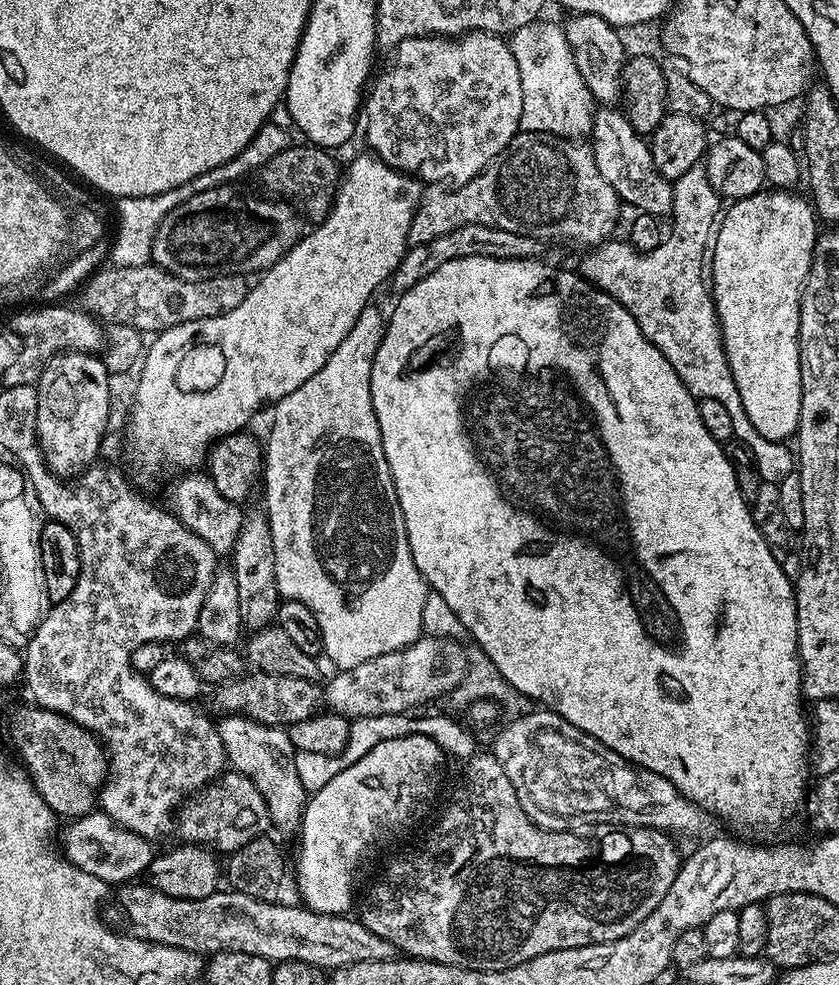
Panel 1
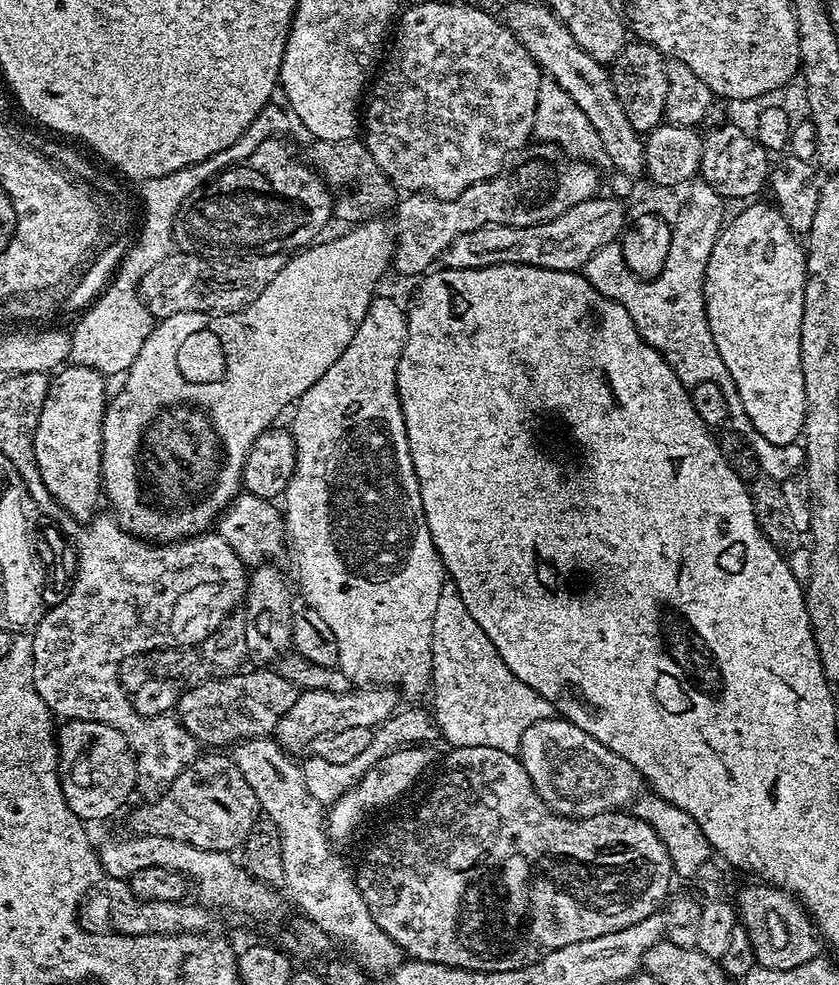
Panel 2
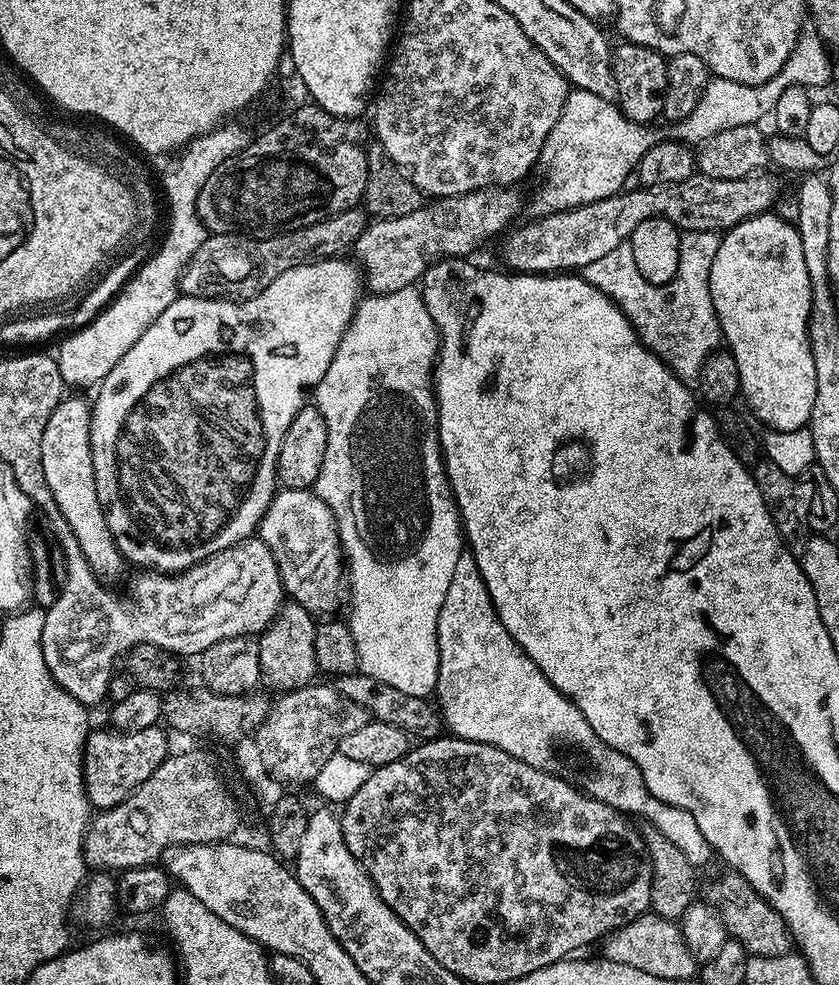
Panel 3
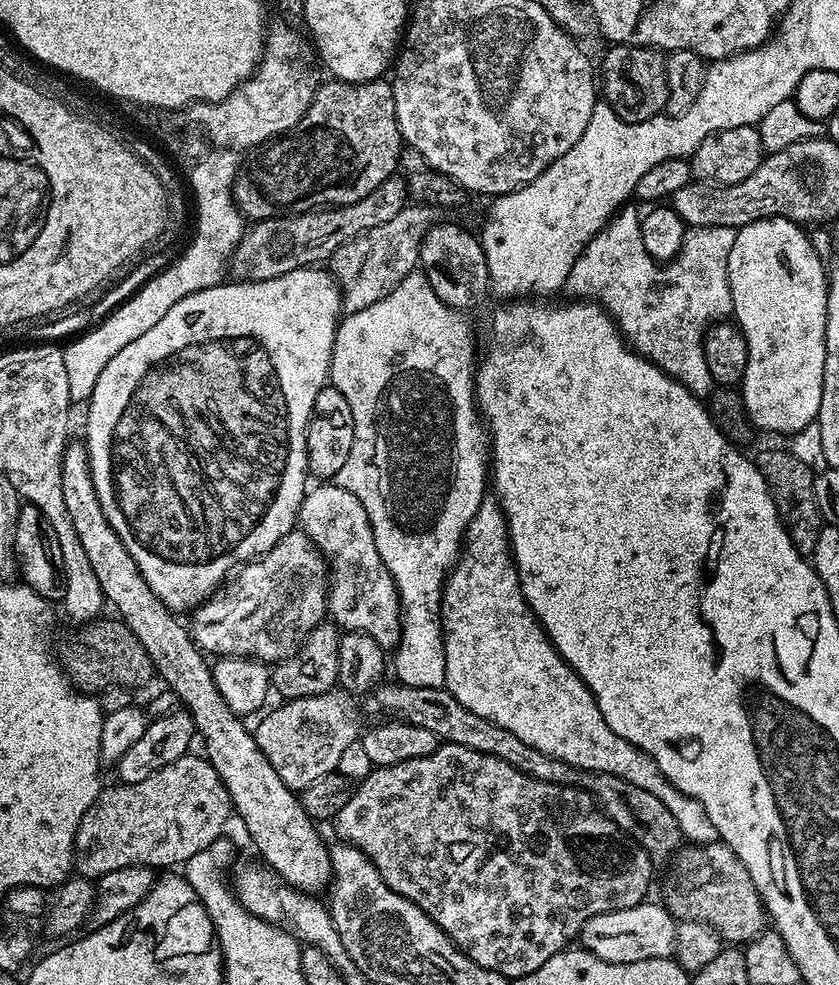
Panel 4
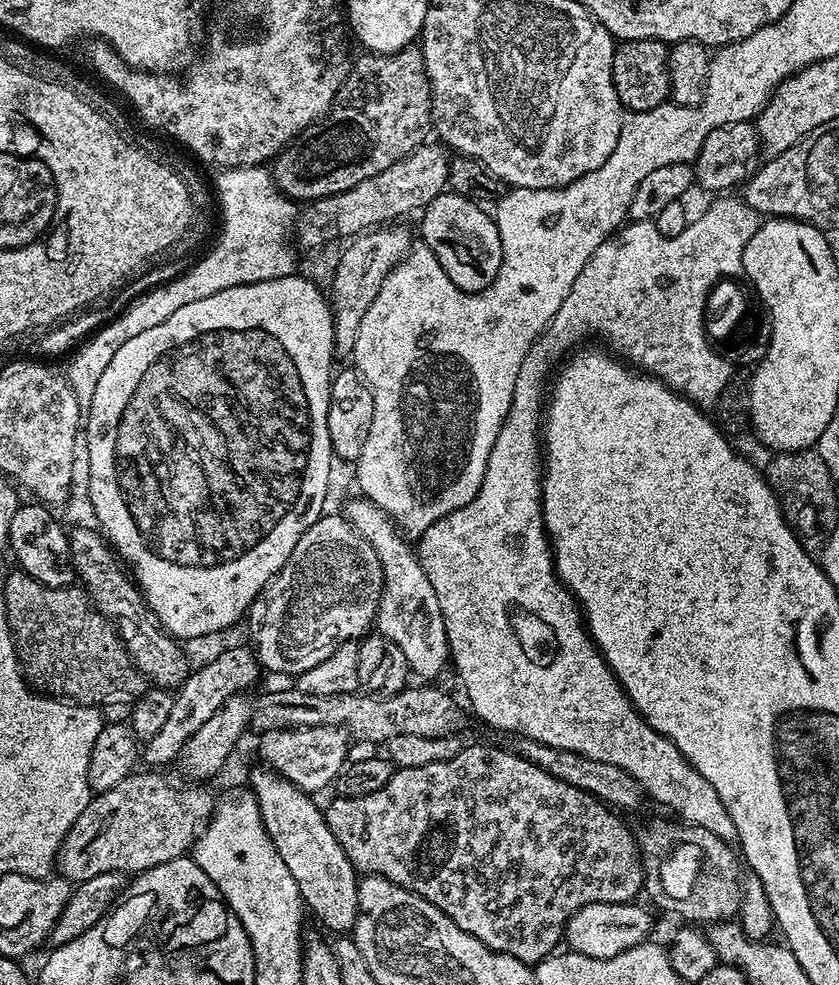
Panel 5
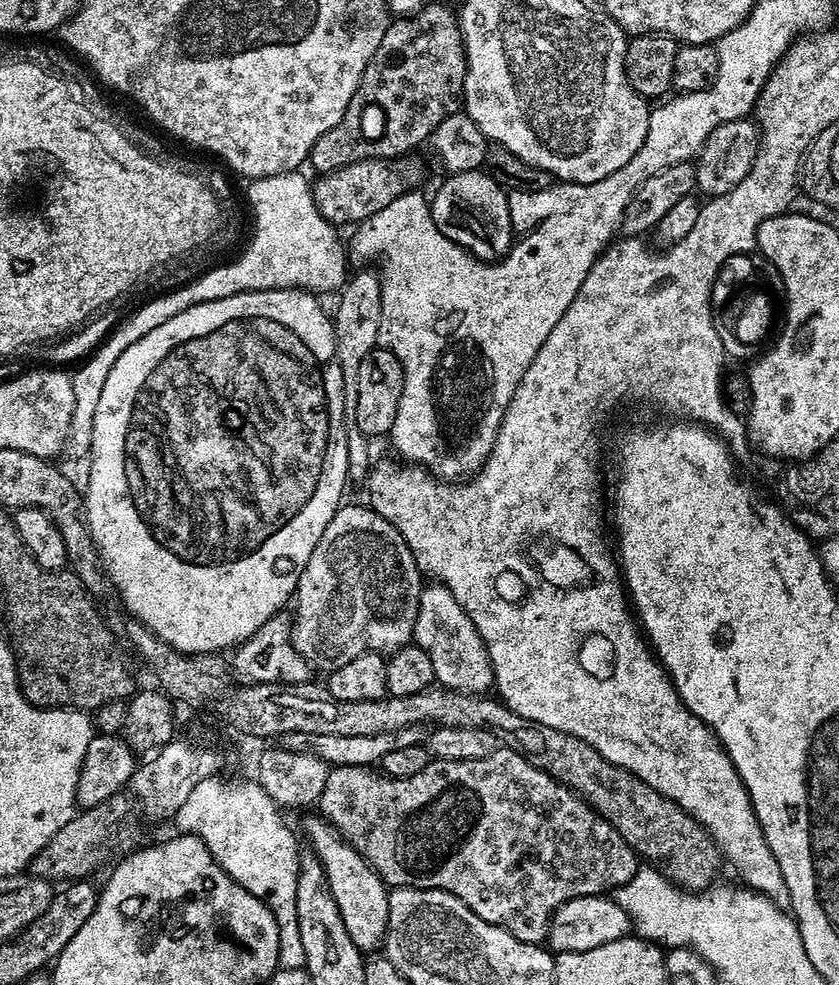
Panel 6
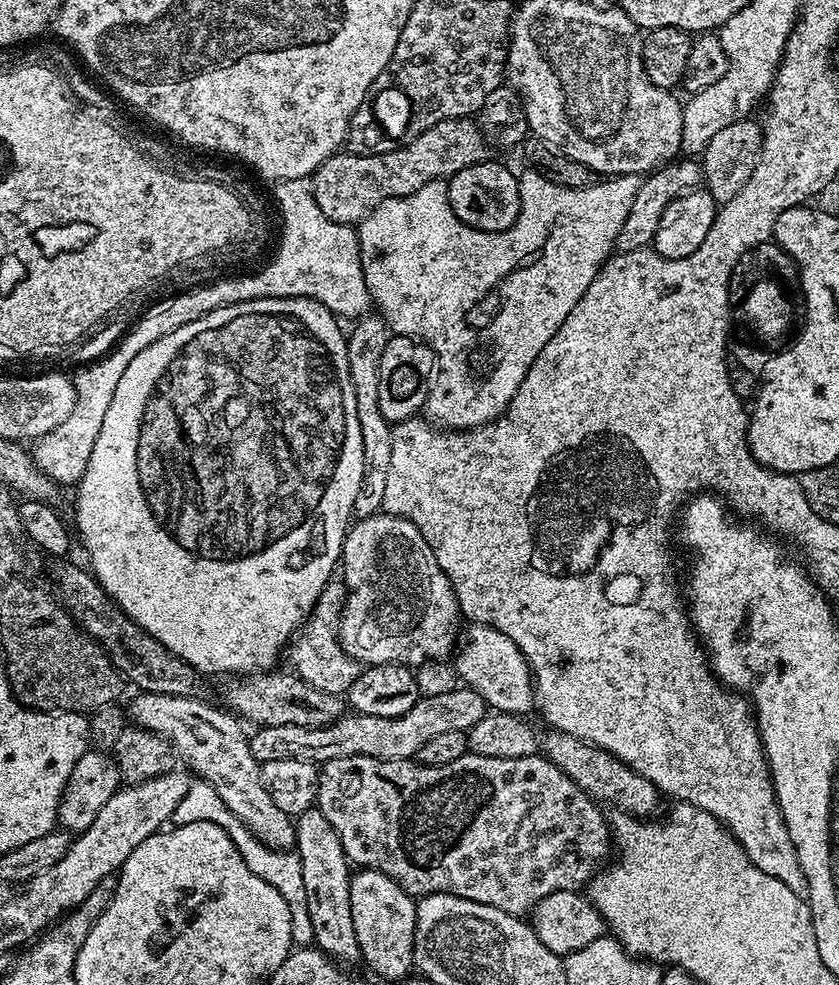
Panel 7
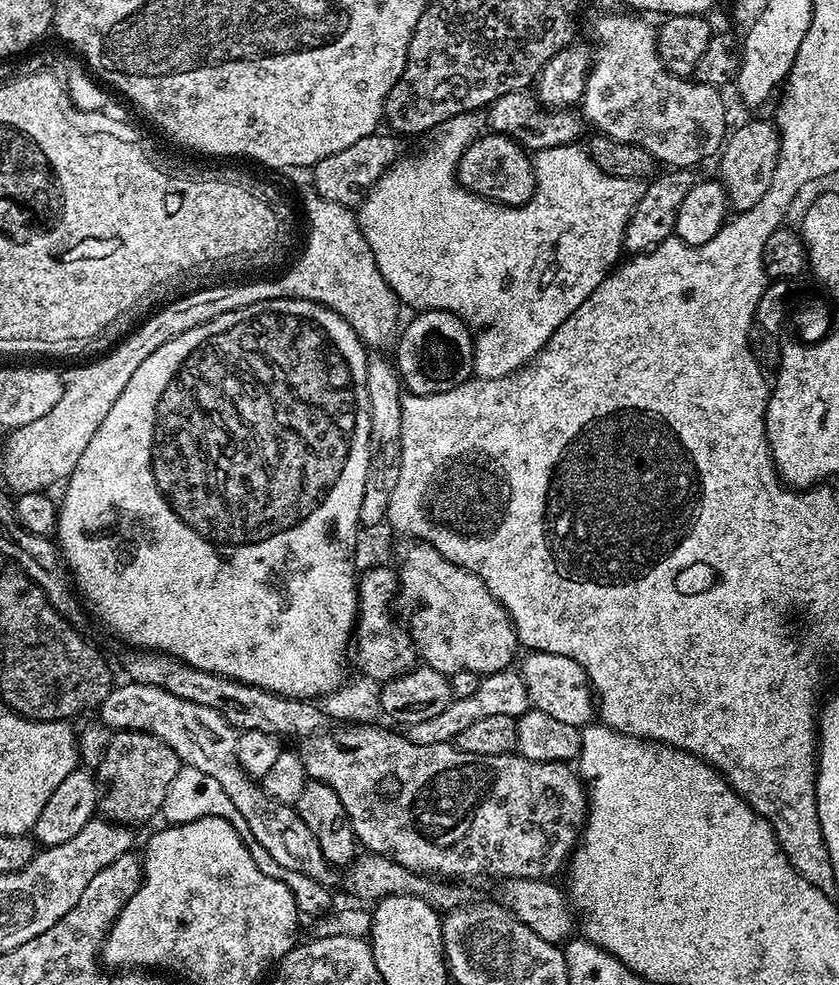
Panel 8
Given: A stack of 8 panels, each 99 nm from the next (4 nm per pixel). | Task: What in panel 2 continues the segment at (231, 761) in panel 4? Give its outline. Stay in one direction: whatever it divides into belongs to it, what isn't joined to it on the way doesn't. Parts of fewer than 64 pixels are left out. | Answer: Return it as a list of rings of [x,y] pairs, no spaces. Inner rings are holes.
[[[69,363],[67,366],[61,367],[48,381],[48,393],[42,402],[42,414],[38,418],[38,426],[34,434],[34,458],[38,466],[38,474],[42,474],[42,482],[46,482],[46,490],[50,490],[50,494],[58,502],[58,506],[62,506],[62,510],[66,510],[78,522],[87,522],[97,515],[100,500],[102,504],[102,446],[104,445],[104,410],[106,407],[106,395],[104,396],[105,377],[95,372],[93,368],[87,368],[81,364]]]

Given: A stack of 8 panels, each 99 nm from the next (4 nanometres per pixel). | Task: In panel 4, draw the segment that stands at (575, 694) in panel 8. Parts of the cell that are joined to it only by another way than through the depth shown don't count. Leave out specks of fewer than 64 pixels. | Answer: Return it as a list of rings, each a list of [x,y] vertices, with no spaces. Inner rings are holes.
[[[324,482],[304,493],[297,516],[303,535],[312,538],[330,558],[330,582],[326,586],[326,610],[329,619],[345,631],[365,633],[381,648],[395,649],[402,631],[399,592],[392,575],[385,570],[374,542],[372,524],[356,493],[342,484]],[[336,592],[350,592],[350,600],[336,600]]]

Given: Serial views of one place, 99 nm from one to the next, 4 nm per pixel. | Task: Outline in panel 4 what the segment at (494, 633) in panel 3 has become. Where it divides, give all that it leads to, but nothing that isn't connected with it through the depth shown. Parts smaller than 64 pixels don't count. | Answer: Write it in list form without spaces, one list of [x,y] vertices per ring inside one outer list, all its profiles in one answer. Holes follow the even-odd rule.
[[[485,499],[480,509],[477,510],[476,517],[468,524],[468,530],[464,533],[464,539],[462,541],[462,551],[456,563],[452,565],[452,570],[449,572],[448,578],[444,582],[444,590],[440,597],[440,622],[443,625],[445,648],[445,680],[443,687],[446,688],[450,695],[453,695],[457,702],[465,707],[466,710],[472,711],[474,714],[478,715],[478,717],[488,719],[489,722],[497,724],[502,730],[508,732],[514,738],[518,738],[527,748],[533,748],[533,750],[541,752],[544,756],[566,762],[570,767],[578,768],[582,772],[601,772],[602,774],[617,776],[642,790],[646,790],[650,794],[654,794],[663,802],[666,806],[666,810],[670,810],[670,814],[672,814],[678,822],[681,837],[683,837],[685,841],[691,842],[693,845],[709,843],[709,841],[716,836],[716,831],[712,823],[706,818],[706,814],[702,810],[700,803],[680,793],[680,791],[656,769],[655,762],[642,750],[638,750],[630,742],[617,738],[614,734],[614,730],[610,730],[610,726],[606,726],[606,722],[602,718],[602,714],[596,705],[597,701],[592,696],[591,687],[582,683],[582,681],[576,677],[575,672],[572,671],[569,664],[556,653],[556,645],[551,644],[544,629],[540,626],[540,621],[528,610],[528,602],[524,600],[524,596],[520,592],[520,579],[516,576],[516,565],[513,564],[511,555],[506,551],[508,547],[508,526],[504,518],[504,513],[500,511],[499,503],[497,503],[495,499]]]

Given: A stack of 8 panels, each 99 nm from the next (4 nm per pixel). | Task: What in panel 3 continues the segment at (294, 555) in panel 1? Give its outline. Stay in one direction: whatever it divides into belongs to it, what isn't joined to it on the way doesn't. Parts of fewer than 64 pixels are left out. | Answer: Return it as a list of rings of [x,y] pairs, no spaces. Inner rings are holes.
[[[419,287],[403,288],[390,294],[368,294],[356,306],[348,328],[342,334],[342,342],[338,342],[338,350],[330,362],[330,370],[316,383],[314,404],[324,416],[324,425],[328,427],[328,445],[324,451],[322,470],[316,478],[314,491],[328,503],[336,518],[336,526],[340,534],[343,555],[346,557],[346,584],[352,587],[352,609],[348,612],[346,623],[354,638],[354,646],[358,658],[362,656],[440,656],[438,650],[438,614],[442,610],[442,602],[446,602],[446,594],[450,590],[450,582],[456,573],[458,562],[462,559],[462,521],[458,509],[448,489],[448,477],[442,463],[442,449],[434,435],[434,384],[430,377],[438,355],[438,333],[434,326],[434,318],[430,318],[430,310],[426,310],[426,302]],[[368,488],[368,528],[364,529],[364,491]]]

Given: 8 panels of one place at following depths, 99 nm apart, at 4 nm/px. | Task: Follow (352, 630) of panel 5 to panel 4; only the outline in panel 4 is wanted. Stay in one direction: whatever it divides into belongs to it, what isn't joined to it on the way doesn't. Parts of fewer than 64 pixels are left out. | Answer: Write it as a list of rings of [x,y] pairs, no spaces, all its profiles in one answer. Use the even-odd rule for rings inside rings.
[[[288,538],[279,540],[269,552],[265,552],[255,562],[243,565],[235,573],[236,580],[229,579],[223,590],[207,597],[204,603],[191,613],[193,616],[190,635],[205,653],[217,652],[215,655],[220,658],[252,657],[254,660],[272,666],[293,656],[304,637],[321,623],[321,597],[320,600],[316,597],[310,581],[300,577],[300,563],[304,560],[305,541],[291,540]]]

